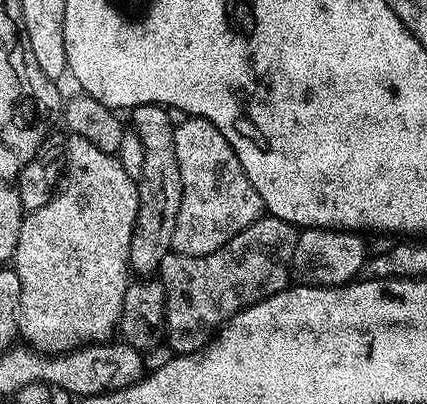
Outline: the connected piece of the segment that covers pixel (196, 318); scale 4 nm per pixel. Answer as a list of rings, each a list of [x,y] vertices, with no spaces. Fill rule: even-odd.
[[[264,214],[260,216],[258,220],[253,221],[245,230],[241,230],[233,238],[229,238],[229,242],[225,242],[225,246],[221,246],[217,250],[213,250],[204,256],[186,256],[185,254],[181,254],[174,250],[167,252],[165,258],[161,258],[161,266],[157,273],[157,279],[159,283],[163,285],[163,289],[165,290],[165,318],[163,319],[163,326],[165,329],[165,344],[167,340],[168,346],[172,348],[170,351],[180,356],[184,356],[190,352],[200,352],[200,350],[211,341],[215,333],[218,332],[224,324],[233,319],[238,312],[288,288],[293,280],[291,263],[293,262],[293,250],[297,246],[297,238],[299,237],[299,234],[300,229],[296,228],[295,225],[285,222],[276,216]]]

